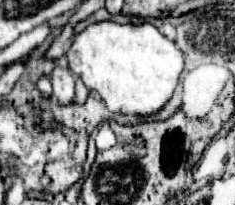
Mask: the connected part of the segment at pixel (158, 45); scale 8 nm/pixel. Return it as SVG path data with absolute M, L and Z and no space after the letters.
M102 20L86 26L80 34L74 36L70 50L66 52L68 68L82 78L86 88L96 90L100 98L106 102L106 106L112 112L122 112L122 114L138 114L138 116L150 116L158 112L172 96L178 76L184 66L182 52L176 48L172 40L168 40L164 34L156 30L156 26L142 22L142 24L118 24L112 20Z

